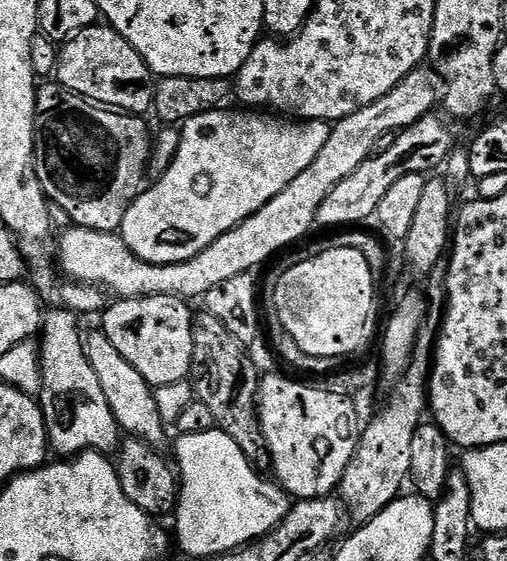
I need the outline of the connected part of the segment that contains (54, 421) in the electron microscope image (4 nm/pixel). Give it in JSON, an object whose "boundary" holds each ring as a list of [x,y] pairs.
{"boundary":[[[56,310],[43,319],[43,342],[39,355],[41,389],[37,395],[45,416],[50,449],[54,453],[56,450],[59,456],[76,456],[87,451],[114,451],[120,445],[121,431],[89,364],[89,356],[85,356],[84,335],[81,330],[79,334],[80,319],[69,310]]]}

